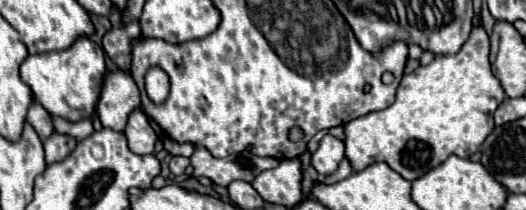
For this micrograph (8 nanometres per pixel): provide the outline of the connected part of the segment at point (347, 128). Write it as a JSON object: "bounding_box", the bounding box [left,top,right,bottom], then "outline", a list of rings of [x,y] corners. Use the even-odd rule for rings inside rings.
{"bounding_box":[344,27,506,181],"outline":[[[474,27],[470,39],[456,55],[434,57],[426,67],[418,67],[414,73],[404,75],[396,93],[396,101],[390,107],[382,111],[372,111],[368,115],[362,115],[346,123],[344,125],[346,159],[350,161],[352,169],[362,171],[372,163],[384,161],[404,179],[414,181],[426,175],[426,171],[442,165],[450,155],[458,155],[464,159],[474,155],[484,143],[486,135],[490,135],[490,131],[494,129],[492,115],[506,97],[502,85],[492,75],[488,51],[490,51],[490,43],[488,43],[488,35],[484,33],[484,27]]]}

